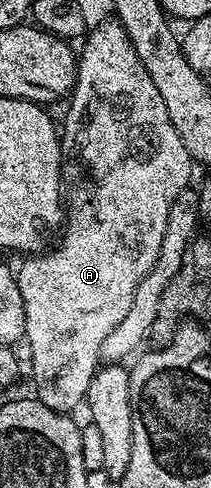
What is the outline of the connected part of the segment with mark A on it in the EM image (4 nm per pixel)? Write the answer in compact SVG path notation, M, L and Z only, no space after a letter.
M109 17L91 28L83 40L78 51L78 62L76 64L76 86L73 87L70 102L67 104L68 112L62 119L62 151L65 156L77 159L82 166L88 170L88 175L92 180L84 183L81 187L76 187L72 191L72 196L66 199L66 218L62 224L64 236L60 239L60 244L51 251L45 250L43 253L33 254L16 271L18 281L18 293L22 293L22 305L26 309L26 329L24 339L28 343L28 351L32 354L32 371L36 374L35 398L45 403L50 409L65 413L75 412L75 407L85 402L90 389L90 381L95 377L102 360L102 341L114 333L114 329L122 322L122 317L130 313L130 305L134 305L134 293L138 293L138 285L142 277L154 269L154 261L158 261L158 249L162 249L162 237L166 237L166 217L170 217L170 205L174 205L174 197L178 193L189 190L192 179L192 167L194 160L182 145L182 137L178 137L178 129L170 121L170 113L166 113L166 104L162 101L162 93L158 93L158 88L154 86L154 81L150 81L150 73L146 73L146 65L138 59L138 53L134 51L134 45L122 27L119 20Z

